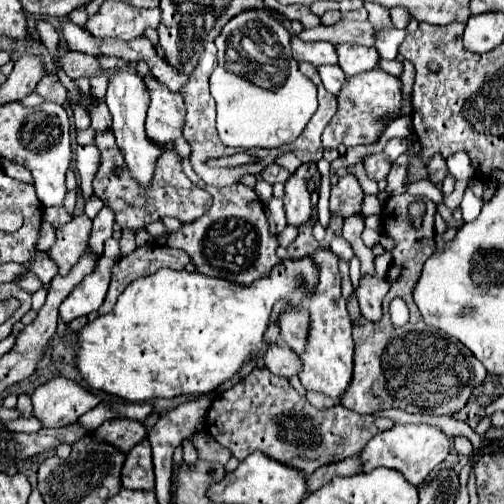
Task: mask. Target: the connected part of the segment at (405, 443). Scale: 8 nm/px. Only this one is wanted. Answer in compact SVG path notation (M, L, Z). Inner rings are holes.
M396 424L392 430L380 432L366 444L362 450L362 462L364 472L370 472L378 466L400 470L406 480L414 486L418 486L446 456L450 454L450 438L438 428L428 424Z

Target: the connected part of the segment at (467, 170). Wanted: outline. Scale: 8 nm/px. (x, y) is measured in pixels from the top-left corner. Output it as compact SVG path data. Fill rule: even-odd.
M456 152L452 154L448 160L448 170L456 180L470 180L474 176L474 168L472 168L472 160L468 156L468 152Z

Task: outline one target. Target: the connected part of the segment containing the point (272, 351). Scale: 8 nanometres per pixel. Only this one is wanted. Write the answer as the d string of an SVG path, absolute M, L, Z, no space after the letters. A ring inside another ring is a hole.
M272 342L266 356L264 356L264 364L270 372L290 378L290 376L298 376L302 370L302 362L298 358L298 354L294 354L288 346Z

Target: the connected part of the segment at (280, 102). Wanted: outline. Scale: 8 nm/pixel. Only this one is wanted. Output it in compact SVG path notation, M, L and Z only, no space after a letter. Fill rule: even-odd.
M242 12L230 20L216 38L218 66L210 76L210 92L216 100L216 130L232 148L280 148L294 142L316 112L316 86L298 70L290 54L290 32L268 12Z

